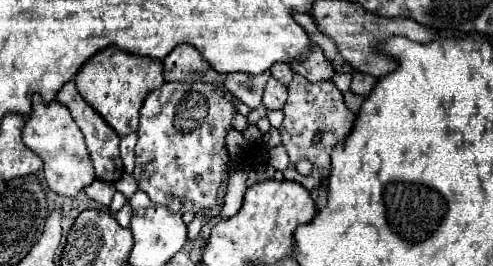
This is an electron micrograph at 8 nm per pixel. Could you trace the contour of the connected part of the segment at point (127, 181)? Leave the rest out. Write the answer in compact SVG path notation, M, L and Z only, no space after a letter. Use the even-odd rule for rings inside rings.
M122 174L122 178L116 182L116 190L120 190L126 198L128 196L132 196L132 192L136 192L138 188L136 188L136 180L132 178L132 174Z

